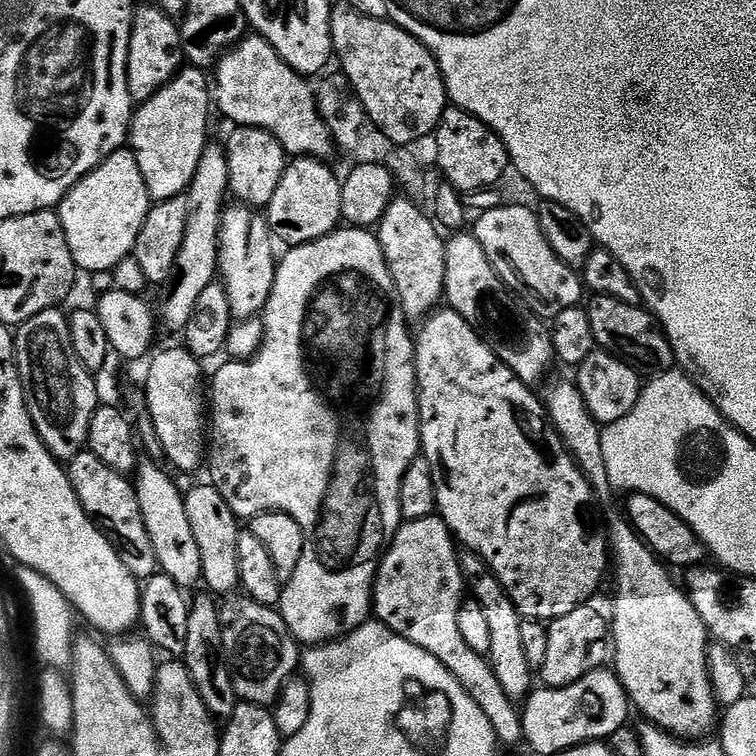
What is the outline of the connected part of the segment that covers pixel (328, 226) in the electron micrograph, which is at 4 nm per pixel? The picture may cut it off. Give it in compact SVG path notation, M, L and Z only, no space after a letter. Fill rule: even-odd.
M296 158L285 167L282 182L278 182L278 190L274 190L274 198L266 205L266 219L269 229L277 241L284 246L308 244L311 240L320 240L329 232L335 232L341 223L340 185L341 177L335 176L324 164L319 164L316 158Z

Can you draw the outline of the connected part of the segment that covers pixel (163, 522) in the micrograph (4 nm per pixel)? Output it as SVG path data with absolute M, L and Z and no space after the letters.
M152 462L139 465L134 474L136 493L138 494L139 509L142 510L143 522L146 525L150 542L153 543L157 567L165 576L172 577L176 585L185 590L191 590L200 584L201 554L198 542L194 539L194 532L190 527L183 491L172 482L171 478Z

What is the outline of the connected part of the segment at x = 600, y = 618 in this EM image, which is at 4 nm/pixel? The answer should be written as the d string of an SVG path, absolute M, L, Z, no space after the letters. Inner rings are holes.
M581 606L570 610L562 618L547 625L550 647L546 649L546 662L539 669L540 676L549 688L565 688L578 682L591 672L603 669L610 660L610 624L598 609L593 606Z

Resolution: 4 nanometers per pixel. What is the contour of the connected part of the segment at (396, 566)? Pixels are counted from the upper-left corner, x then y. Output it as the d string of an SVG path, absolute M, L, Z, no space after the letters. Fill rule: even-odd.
M433 514L421 520L409 520L401 523L400 529L392 537L386 551L380 561L380 567L376 570L376 582L372 590L372 603L374 605L374 616L379 623L386 625L391 632L397 636L406 638L414 642L422 650L426 650L474 698L478 710L486 714L486 722L494 730L497 741L508 748L516 748L519 744L525 743L524 721L521 709L517 701L502 690L502 682L494 678L494 670L488 663L487 656L479 656L470 646L466 646L466 638L462 638L462 630L458 630L458 614L460 606L466 599L466 577L464 571L460 569L460 557L458 555L458 544L447 524L440 519L439 515Z

